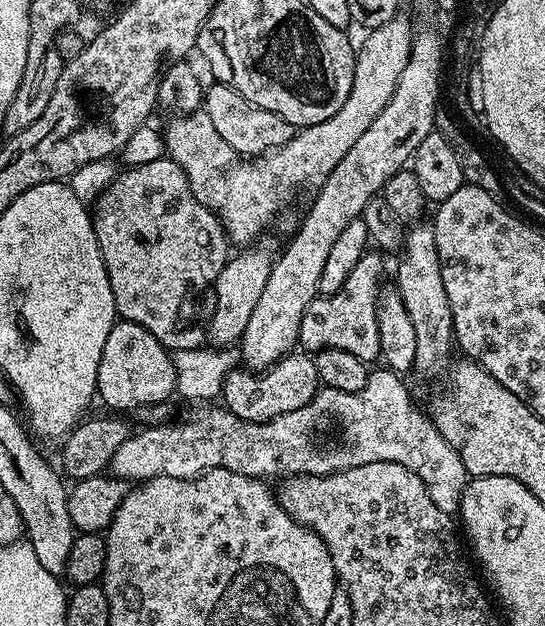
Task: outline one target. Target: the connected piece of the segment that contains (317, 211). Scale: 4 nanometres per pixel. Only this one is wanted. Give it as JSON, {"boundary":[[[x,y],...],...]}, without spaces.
{"boundary":[[[424,27],[415,32],[412,37],[412,48],[410,57],[406,61],[406,69],[398,77],[398,85],[390,97],[390,101],[374,117],[370,129],[354,141],[350,153],[334,165],[330,177],[315,192],[316,200],[308,207],[308,212],[304,215],[304,220],[300,223],[300,228],[292,235],[292,240],[284,247],[284,252],[275,256],[270,273],[270,281],[266,281],[266,289],[262,289],[262,297],[254,309],[254,314],[250,316],[250,321],[246,325],[244,335],[238,342],[240,358],[243,366],[253,373],[266,371],[274,366],[284,355],[291,355],[297,350],[300,341],[300,326],[302,325],[302,313],[306,313],[306,305],[318,297],[322,268],[326,265],[326,256],[330,254],[330,248],[334,241],[338,241],[338,236],[342,234],[342,229],[350,225],[350,221],[361,218],[366,209],[366,201],[379,196],[384,188],[388,186],[388,179],[399,171],[405,170],[406,164],[415,155],[418,145],[426,141],[428,135],[433,134],[436,126],[436,116],[440,103],[440,74],[446,71],[446,43],[440,40],[440,35],[432,27]]]}

